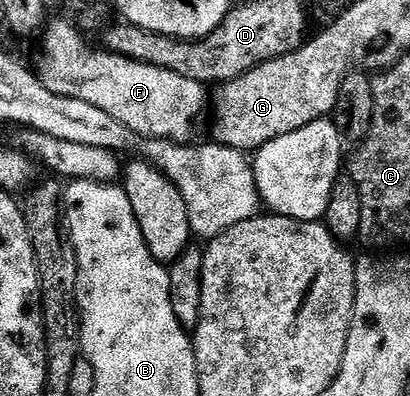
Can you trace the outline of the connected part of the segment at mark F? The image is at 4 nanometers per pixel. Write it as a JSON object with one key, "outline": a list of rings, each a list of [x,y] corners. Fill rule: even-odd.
{"outline":[[[72,21],[53,22],[44,27],[41,38],[41,70],[39,77],[41,83],[48,90],[59,96],[67,96],[75,100],[87,100],[87,104],[95,104],[95,108],[101,108],[107,112],[107,116],[113,116],[127,128],[131,128],[136,134],[145,138],[163,138],[166,142],[188,143],[193,134],[193,125],[201,114],[201,109],[206,109],[206,87],[195,80],[187,80],[187,76],[179,76],[175,72],[165,70],[162,66],[152,66],[146,62],[137,62],[134,58],[124,58],[122,54],[106,52],[104,49],[92,50],[85,46],[82,31]]]}

